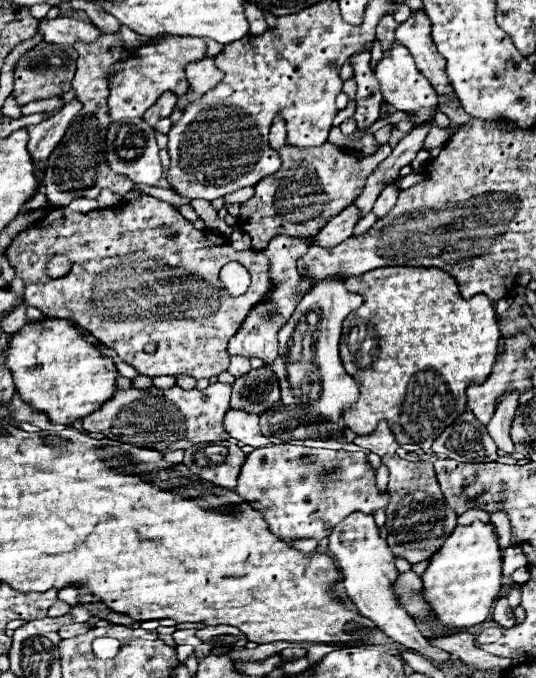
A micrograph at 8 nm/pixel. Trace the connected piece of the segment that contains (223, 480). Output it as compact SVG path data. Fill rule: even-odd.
M225 441L221 445L223 447L219 447L219 443L189 447L185 451L183 463L193 475L199 475L201 479L219 487L235 489L239 471L243 467L243 459L247 459L247 455L235 443Z

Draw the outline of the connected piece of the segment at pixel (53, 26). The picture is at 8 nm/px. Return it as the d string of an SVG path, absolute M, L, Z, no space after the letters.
M57 17L57 19L41 19L39 29L45 35L47 43L55 45L75 45L75 43L91 43L99 39L101 31L77 17Z

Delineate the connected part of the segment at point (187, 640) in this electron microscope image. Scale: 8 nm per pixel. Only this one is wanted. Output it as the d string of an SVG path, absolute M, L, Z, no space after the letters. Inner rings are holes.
M177 629L175 633L173 633L173 639L175 639L175 643L177 645L199 645L201 641L197 639L197 635L195 635L195 629Z

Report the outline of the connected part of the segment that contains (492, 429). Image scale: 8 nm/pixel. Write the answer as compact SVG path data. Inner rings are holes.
M519 393L503 395L503 399L499 399L499 407L495 409L493 419L487 425L487 431L493 437L493 441L497 443L501 455L513 453L513 449L515 449L515 445L513 445L513 441L509 437L509 429L511 429L511 421L513 421L515 409L519 405L517 397L519 397Z

